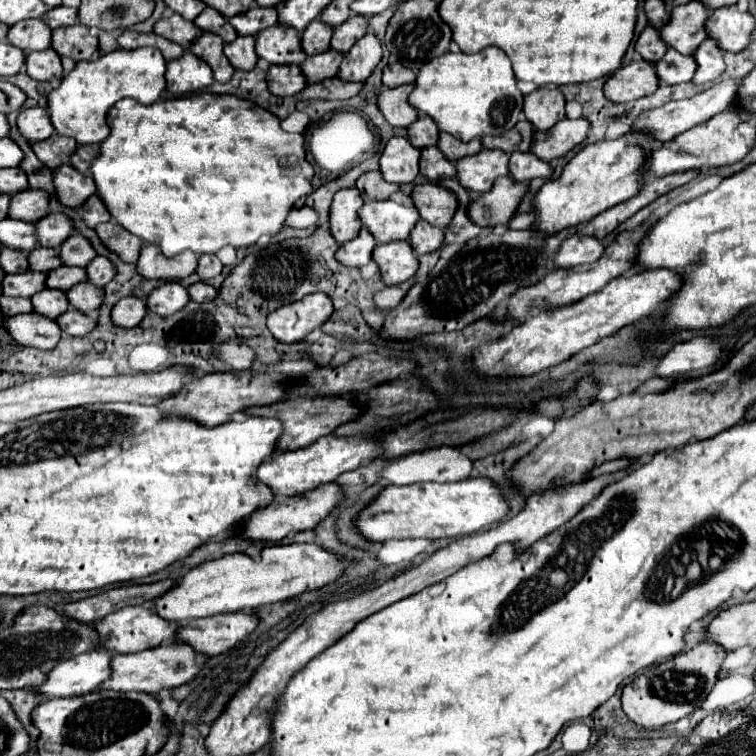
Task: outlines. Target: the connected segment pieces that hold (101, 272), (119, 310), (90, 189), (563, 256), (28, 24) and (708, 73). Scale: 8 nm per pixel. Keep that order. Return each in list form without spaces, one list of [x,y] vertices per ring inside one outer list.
[[[97,257],[97,259],[93,259],[93,261],[87,265],[87,275],[89,275],[89,281],[91,281],[91,283],[95,283],[97,287],[105,287],[109,281],[115,279],[117,269],[115,269],[115,265],[111,263],[111,259],[107,259],[107,257]]]
[[[125,297],[111,311],[111,319],[119,327],[135,327],[141,323],[145,315],[147,315],[147,303],[145,299],[139,297]]]
[[[69,163],[55,169],[55,189],[57,197],[67,207],[81,207],[95,191],[95,181],[89,175],[81,175]]]
[[[569,235],[555,255],[555,269],[577,267],[585,263],[595,263],[603,255],[605,243],[589,235]]]
[[[23,19],[9,29],[9,43],[23,51],[43,51],[51,47],[51,29],[43,19]]]
[[[705,39],[699,49],[695,51],[695,61],[697,61],[697,71],[693,77],[693,83],[703,85],[711,83],[721,77],[725,71],[725,61],[723,61],[723,51],[717,45],[715,39]]]

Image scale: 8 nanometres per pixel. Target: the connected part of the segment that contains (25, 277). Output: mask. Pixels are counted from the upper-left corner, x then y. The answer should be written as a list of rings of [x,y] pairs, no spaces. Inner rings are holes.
[[[23,271],[11,273],[3,279],[3,295],[9,297],[33,297],[37,291],[43,291],[47,285],[47,273],[41,271]]]

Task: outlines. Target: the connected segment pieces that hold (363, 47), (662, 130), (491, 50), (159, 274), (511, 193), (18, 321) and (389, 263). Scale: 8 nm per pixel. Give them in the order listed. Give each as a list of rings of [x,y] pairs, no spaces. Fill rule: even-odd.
[[[369,31],[345,55],[339,69],[339,77],[345,81],[365,81],[379,65],[381,57],[383,57],[381,41],[375,37],[373,31]]]
[[[723,79],[719,83],[715,83],[713,87],[693,95],[691,99],[681,99],[681,101],[669,101],[667,105],[663,107],[657,107],[657,109],[651,109],[649,113],[643,115],[643,119],[637,123],[635,129],[641,129],[641,131],[651,131],[655,135],[655,139],[659,141],[669,141],[673,139],[675,135],[711,119],[711,115],[715,113],[721,113],[725,109],[731,109],[737,99],[739,99],[739,87],[741,87],[741,81],[739,79]]]
[[[487,47],[475,55],[449,51],[439,59],[431,59],[421,67],[409,101],[419,113],[431,115],[441,131],[463,141],[503,135],[517,125],[523,111],[523,93],[517,89],[511,61],[499,47]]]
[[[145,243],[141,249],[141,257],[137,261],[139,273],[147,279],[183,279],[197,269],[199,255],[193,251],[183,251],[175,257],[165,257],[159,247]]]
[[[511,177],[497,179],[493,189],[479,195],[469,205],[469,215],[477,225],[507,225],[511,215],[515,215],[521,199],[529,191],[529,181],[511,181]]]
[[[35,311],[9,317],[5,321],[5,327],[19,345],[39,347],[39,349],[53,349],[63,333],[55,319],[49,319]]]
[[[409,241],[377,245],[373,259],[379,263],[385,285],[401,285],[419,269],[419,257],[411,249]]]

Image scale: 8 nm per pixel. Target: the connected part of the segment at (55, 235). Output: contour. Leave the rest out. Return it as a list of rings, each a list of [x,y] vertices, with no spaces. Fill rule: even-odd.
[[[49,213],[37,223],[39,231],[39,243],[43,247],[61,247],[65,239],[69,239],[75,233],[75,227],[71,219],[65,213]]]

